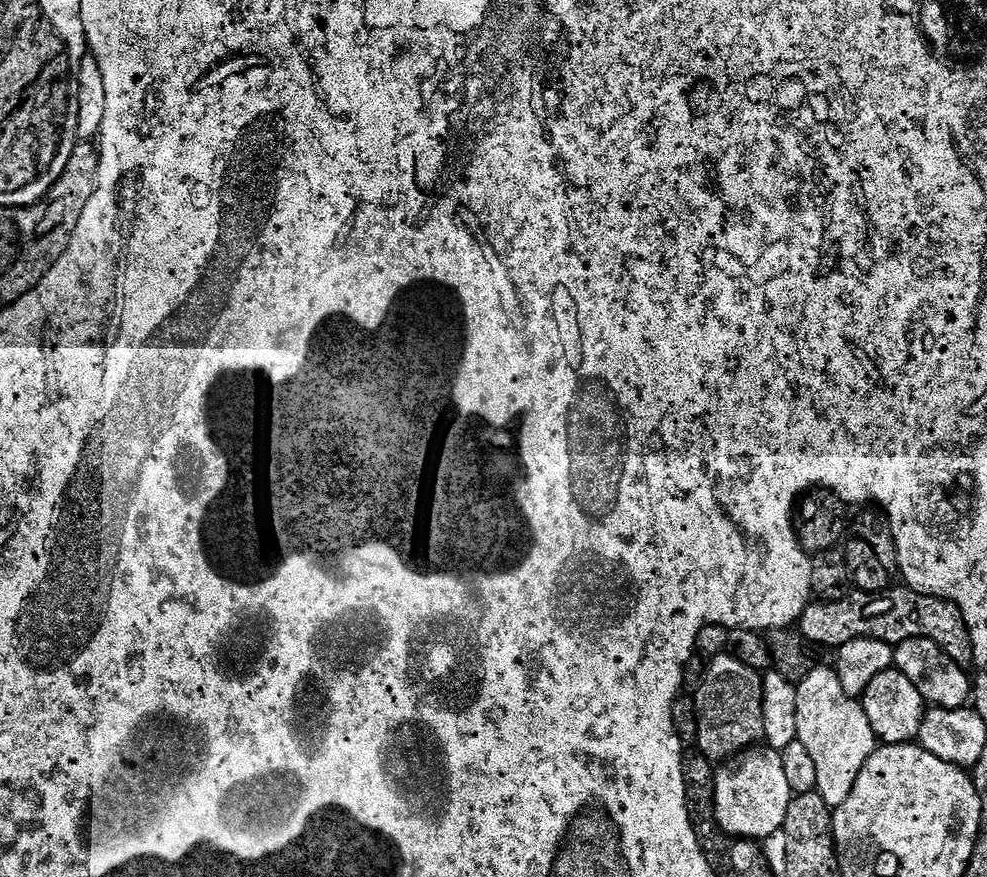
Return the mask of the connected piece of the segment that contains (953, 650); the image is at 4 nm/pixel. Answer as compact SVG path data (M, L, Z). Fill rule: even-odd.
M889 587L883 593L853 591L830 602L807 603L798 619L798 631L814 646L837 648L858 637L870 637L893 646L908 640L932 641L959 666L969 661L970 652L959 611L947 600L922 595L912 589Z

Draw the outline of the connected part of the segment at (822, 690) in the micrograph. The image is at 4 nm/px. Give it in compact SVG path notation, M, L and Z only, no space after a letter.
M817 666L810 674L795 685L796 706L795 706L795 728L796 740L806 746L806 751L814 758L814 765L817 768L817 784L815 791L829 804L829 809L835 808L846 800L852 784L857 778L862 766L867 762L870 754L876 751L878 741L876 736L869 730L864 713L853 697L845 695L840 686L840 679L836 677L831 667L823 668Z

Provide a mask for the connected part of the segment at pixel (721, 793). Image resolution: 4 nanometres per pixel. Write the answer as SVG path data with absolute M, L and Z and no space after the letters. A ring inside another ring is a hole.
M757 750L737 752L729 760L723 761L716 772L716 785L712 788L712 804L716 807L716 824L728 836L740 836L742 840L763 840L783 827L792 806L792 791L786 780L779 759L774 761Z

